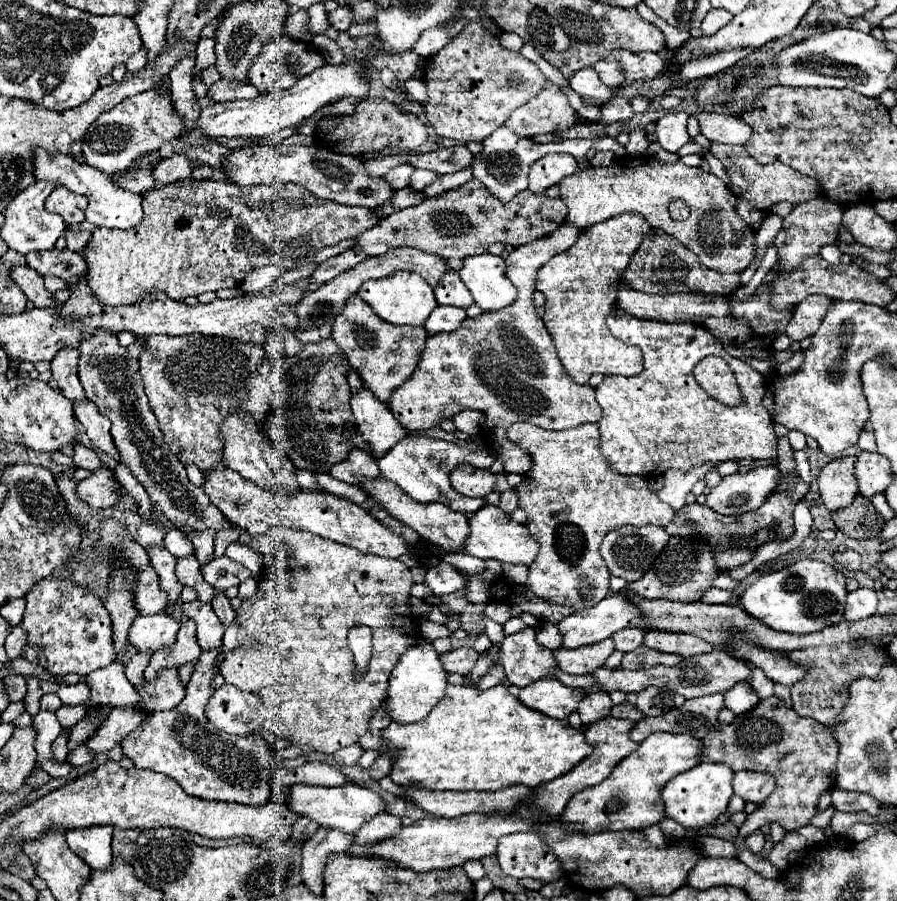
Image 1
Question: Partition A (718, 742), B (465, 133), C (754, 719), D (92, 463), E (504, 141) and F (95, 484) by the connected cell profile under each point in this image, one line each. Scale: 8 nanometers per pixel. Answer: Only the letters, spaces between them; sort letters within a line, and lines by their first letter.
A C
B
D
E
F

